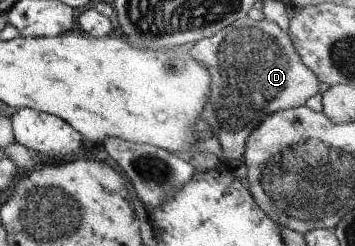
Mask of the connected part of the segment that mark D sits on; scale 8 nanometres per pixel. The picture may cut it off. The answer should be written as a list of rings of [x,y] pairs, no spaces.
[[[245,16],[242,20],[235,20],[212,36],[197,40],[189,46],[188,52],[191,59],[199,62],[210,77],[208,96],[200,117],[207,121],[211,133],[217,138],[222,155],[227,159],[241,159],[250,130],[260,124],[266,115],[303,105],[311,95],[318,92],[318,79],[301,63],[288,35],[275,22],[267,19],[250,20]]]

